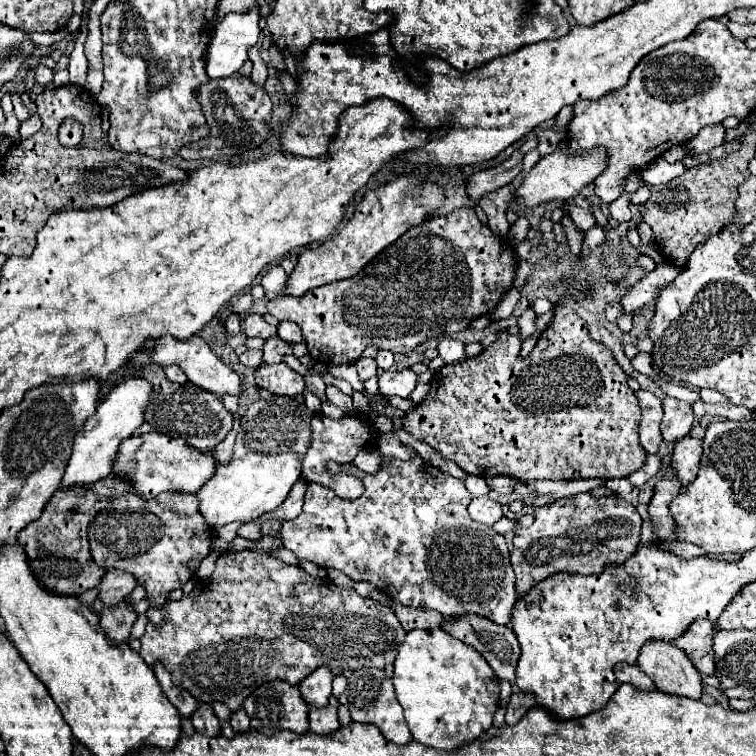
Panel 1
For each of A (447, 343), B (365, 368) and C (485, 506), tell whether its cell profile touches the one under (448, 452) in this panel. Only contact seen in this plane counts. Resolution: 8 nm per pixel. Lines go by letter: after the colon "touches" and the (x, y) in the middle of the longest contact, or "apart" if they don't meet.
A: touches (456, 362)
B: apart
C: apart

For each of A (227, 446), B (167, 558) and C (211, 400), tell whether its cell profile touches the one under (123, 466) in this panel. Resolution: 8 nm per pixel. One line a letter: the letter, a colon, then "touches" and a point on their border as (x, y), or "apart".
A: touches (215, 458)
B: touches (163, 493)
C: touches (184, 440)

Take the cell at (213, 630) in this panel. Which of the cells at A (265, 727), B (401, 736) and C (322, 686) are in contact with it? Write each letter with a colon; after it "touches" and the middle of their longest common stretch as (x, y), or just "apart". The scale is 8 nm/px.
A: touches (269, 682)
B: touches (368, 666)
C: touches (316, 669)

